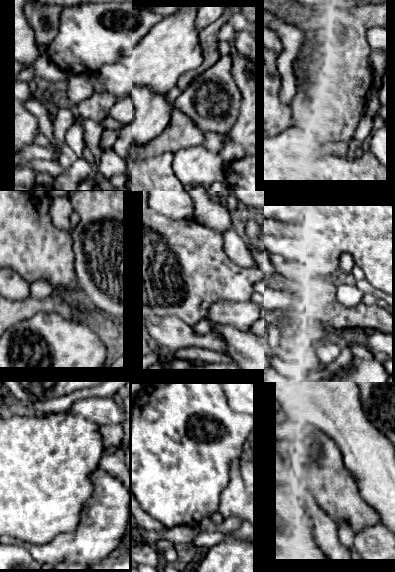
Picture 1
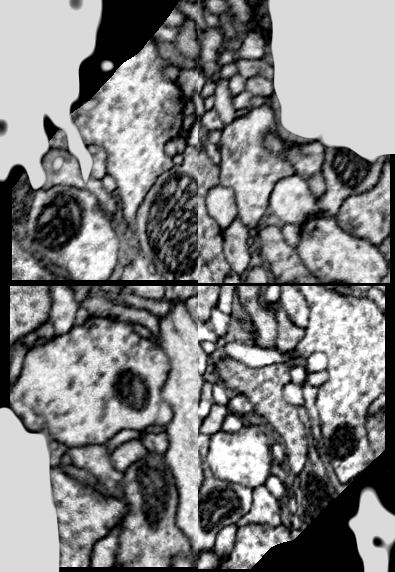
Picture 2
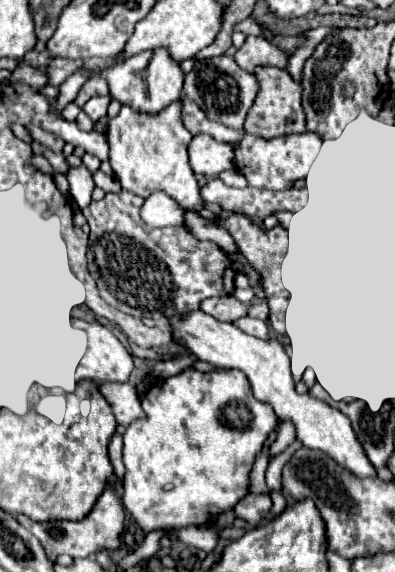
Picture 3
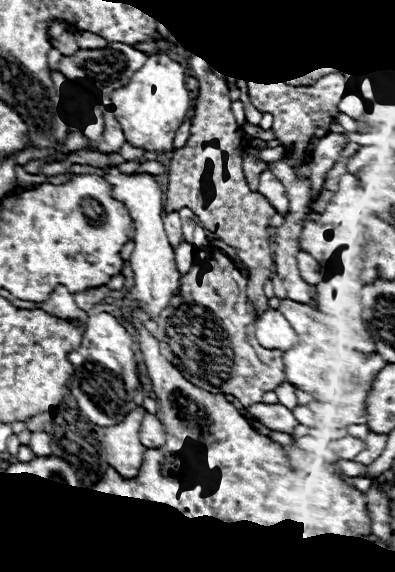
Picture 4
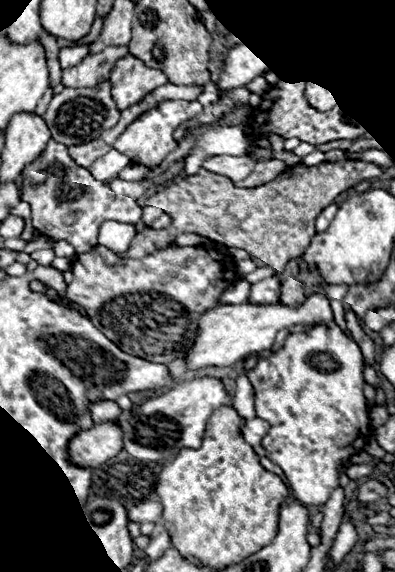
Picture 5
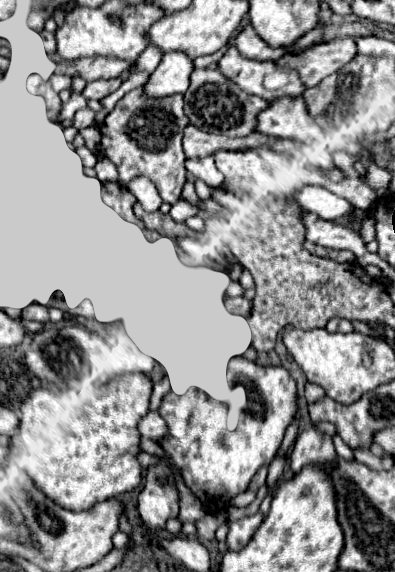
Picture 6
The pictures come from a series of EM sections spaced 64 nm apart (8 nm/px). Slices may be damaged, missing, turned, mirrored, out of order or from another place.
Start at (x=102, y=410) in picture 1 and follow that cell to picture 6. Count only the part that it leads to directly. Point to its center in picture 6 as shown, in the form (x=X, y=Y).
(x=153, y=427)

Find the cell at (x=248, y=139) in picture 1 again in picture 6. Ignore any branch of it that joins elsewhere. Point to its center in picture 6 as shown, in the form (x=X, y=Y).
(x=284, y=119)

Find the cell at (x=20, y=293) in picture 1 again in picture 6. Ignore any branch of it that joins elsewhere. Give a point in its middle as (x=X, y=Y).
(x=39, y=313)

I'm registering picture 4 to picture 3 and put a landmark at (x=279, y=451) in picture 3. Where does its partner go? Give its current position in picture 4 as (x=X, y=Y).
(x=61, y=166)

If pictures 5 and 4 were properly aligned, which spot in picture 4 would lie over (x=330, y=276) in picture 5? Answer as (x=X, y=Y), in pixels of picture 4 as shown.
(x=139, y=149)

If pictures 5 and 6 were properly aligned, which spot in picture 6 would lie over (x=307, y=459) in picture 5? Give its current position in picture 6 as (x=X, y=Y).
(x=169, y=477)

